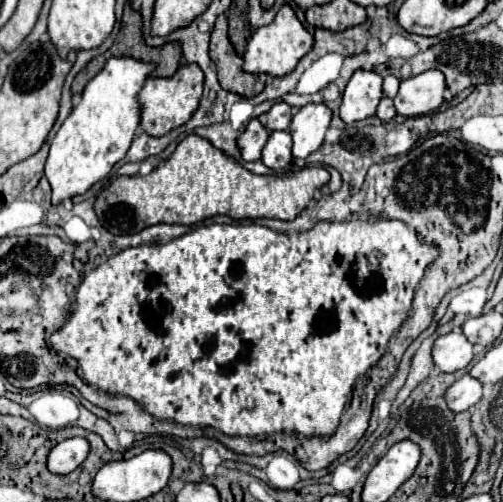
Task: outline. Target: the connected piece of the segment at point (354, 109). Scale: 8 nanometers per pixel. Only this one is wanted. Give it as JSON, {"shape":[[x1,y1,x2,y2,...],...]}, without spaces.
{"shape":[[357,69,343,93,341,119,345,123,353,123,375,115,377,105,383,99,381,83,383,83,383,77,377,75,375,71]]}

